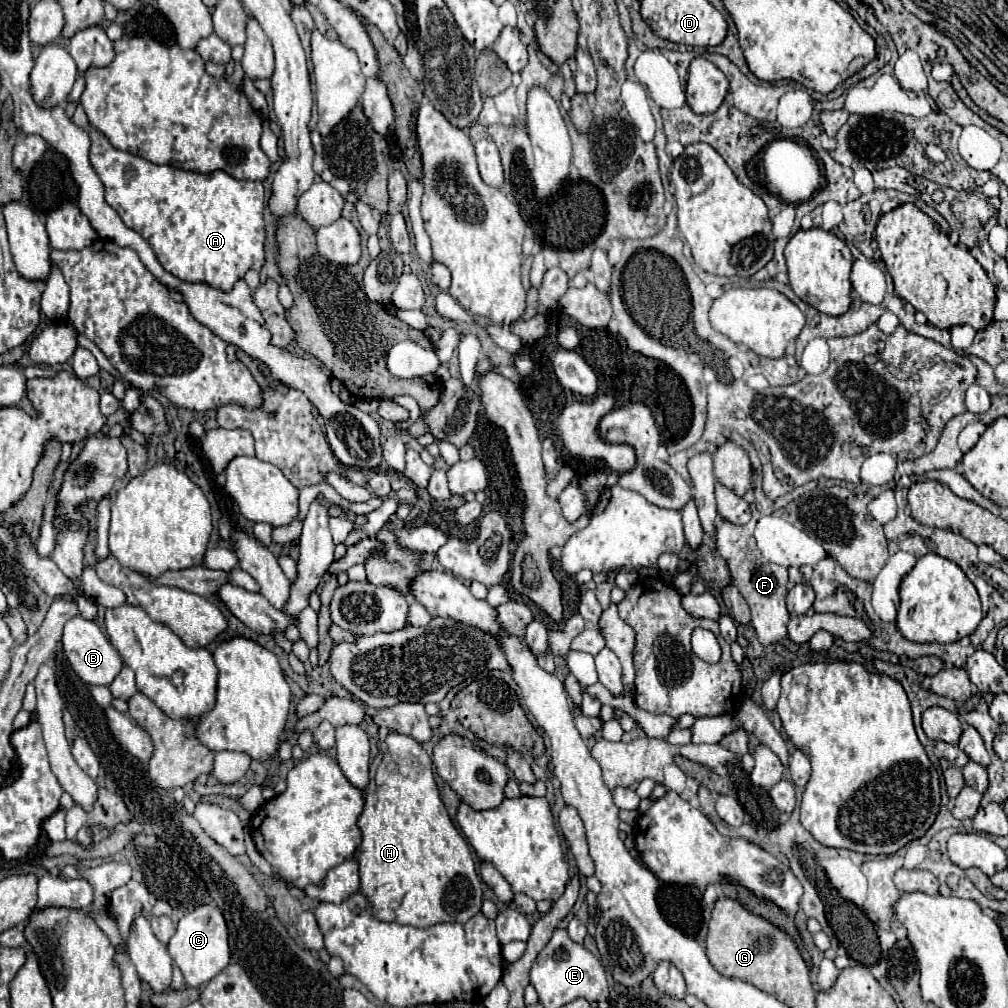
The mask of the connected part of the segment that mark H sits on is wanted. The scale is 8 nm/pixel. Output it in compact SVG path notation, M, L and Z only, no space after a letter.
M390 732L380 744L380 766L374 782L376 792L365 793L364 810L358 818L362 830L362 844L358 854L360 866L360 892L372 904L374 916L384 922L410 924L428 928L438 922L468 922L482 908L482 882L478 880L475 862L466 840L454 828L432 774L432 760L426 750L410 736Z

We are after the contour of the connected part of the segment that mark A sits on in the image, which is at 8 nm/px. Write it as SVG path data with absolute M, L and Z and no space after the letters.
M82 106L76 108L72 122L78 128L90 132L90 162L100 176L106 188L106 202L120 214L124 224L136 230L142 238L146 238L158 256L160 264L174 276L186 282L206 282L220 290L230 290L238 278L242 278L250 268L260 270L264 266L264 188L262 182L252 180L236 180L228 176L224 170L216 170L210 174L180 170L174 166L158 166L142 156L122 152L114 148L104 134L88 122L88 116Z

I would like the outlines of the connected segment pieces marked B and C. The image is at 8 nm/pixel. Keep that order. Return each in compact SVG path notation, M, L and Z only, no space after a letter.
M74 616L72 620L68 620L68 624L64 624L62 648L64 648L64 656L70 664L70 668L86 684L94 684L94 686L104 684L104 686L108 686L118 676L118 672L122 668L120 654L114 650L110 640L102 634L98 624L92 622L92 620L84 620L82 616Z
M202 904L180 918L176 934L168 942L168 952L174 964L182 970L186 986L200 988L218 976L230 964L228 928L224 924L224 914L214 904Z

